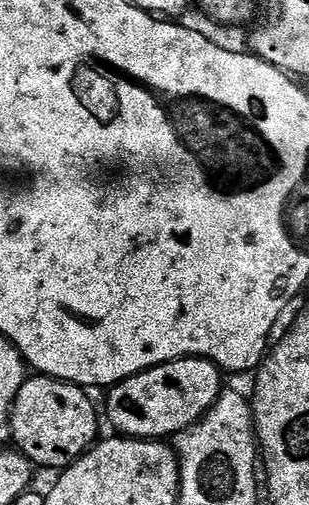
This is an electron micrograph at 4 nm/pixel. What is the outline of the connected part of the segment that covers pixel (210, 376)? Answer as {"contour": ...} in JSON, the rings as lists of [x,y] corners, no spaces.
{"contour":[[[181,357],[178,361],[156,365],[108,390],[109,421],[118,434],[126,437],[172,438],[184,429],[190,429],[221,398],[221,377],[222,369],[202,357]]]}

